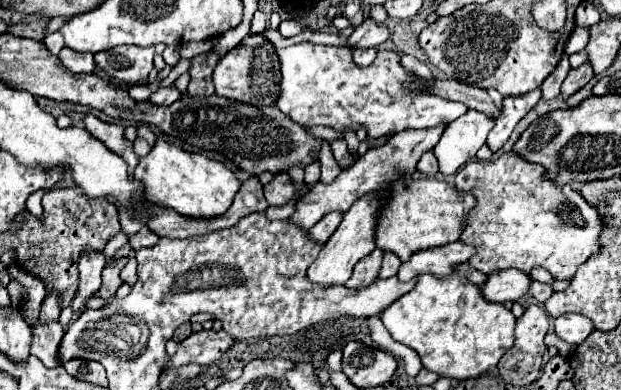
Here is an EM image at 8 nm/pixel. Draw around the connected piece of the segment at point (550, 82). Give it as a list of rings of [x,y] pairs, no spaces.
[[[564,53],[559,66],[555,68],[555,72],[551,72],[551,78],[547,78],[547,82],[543,82],[543,86],[541,86],[543,100],[551,100],[551,98],[559,96],[561,84],[563,84],[563,80],[565,80],[565,76],[567,76],[569,70],[571,70],[569,56]]]

